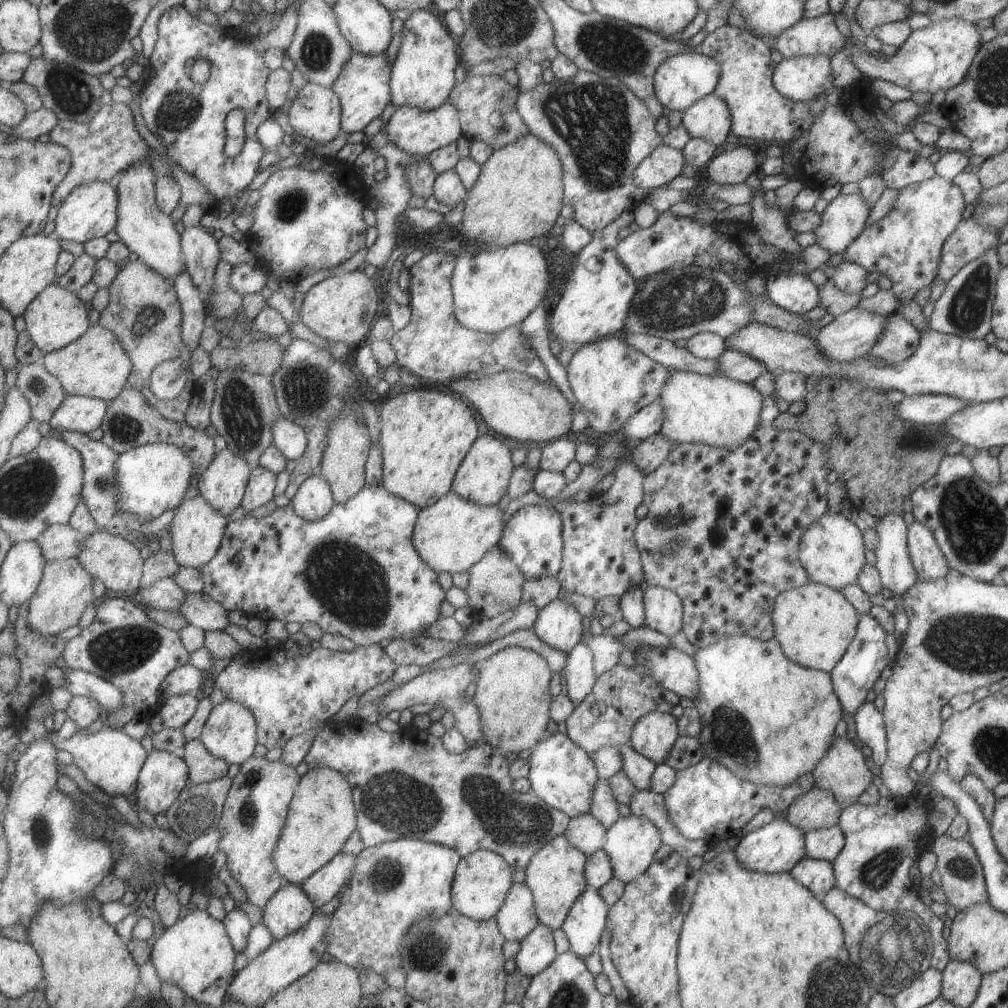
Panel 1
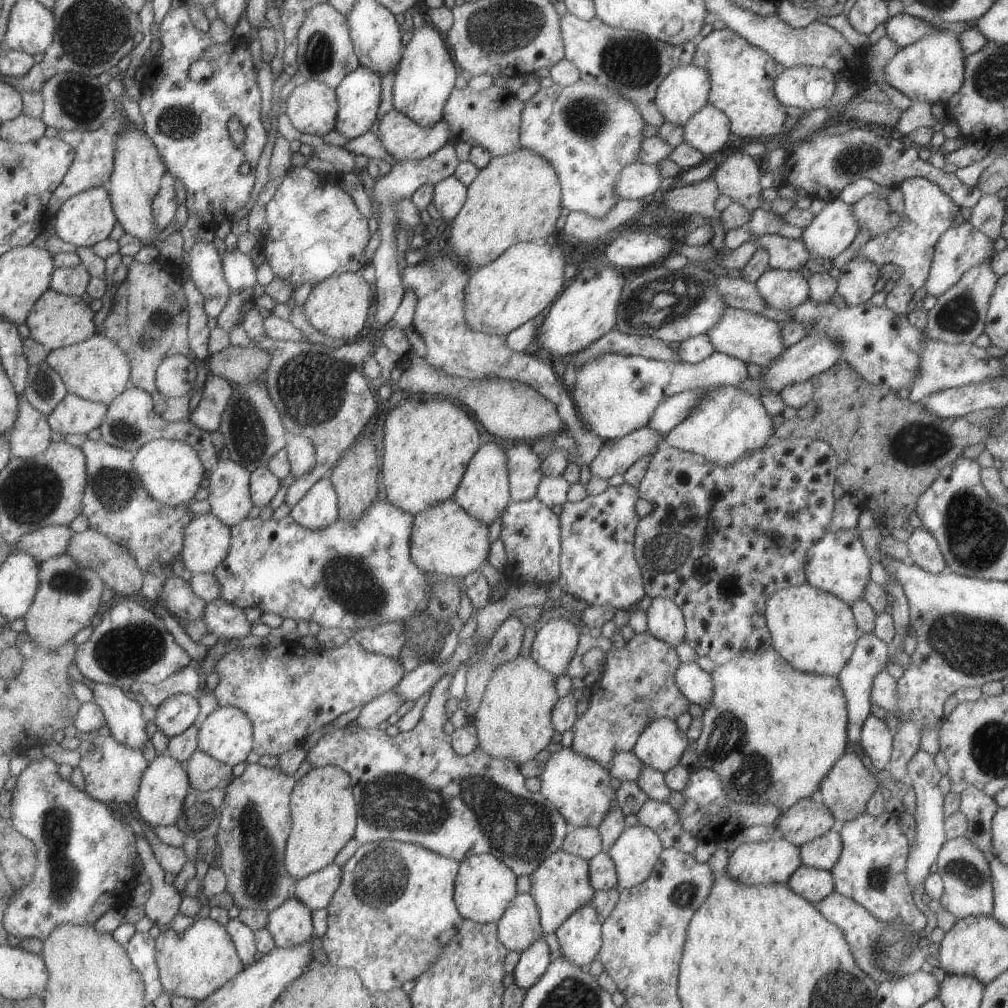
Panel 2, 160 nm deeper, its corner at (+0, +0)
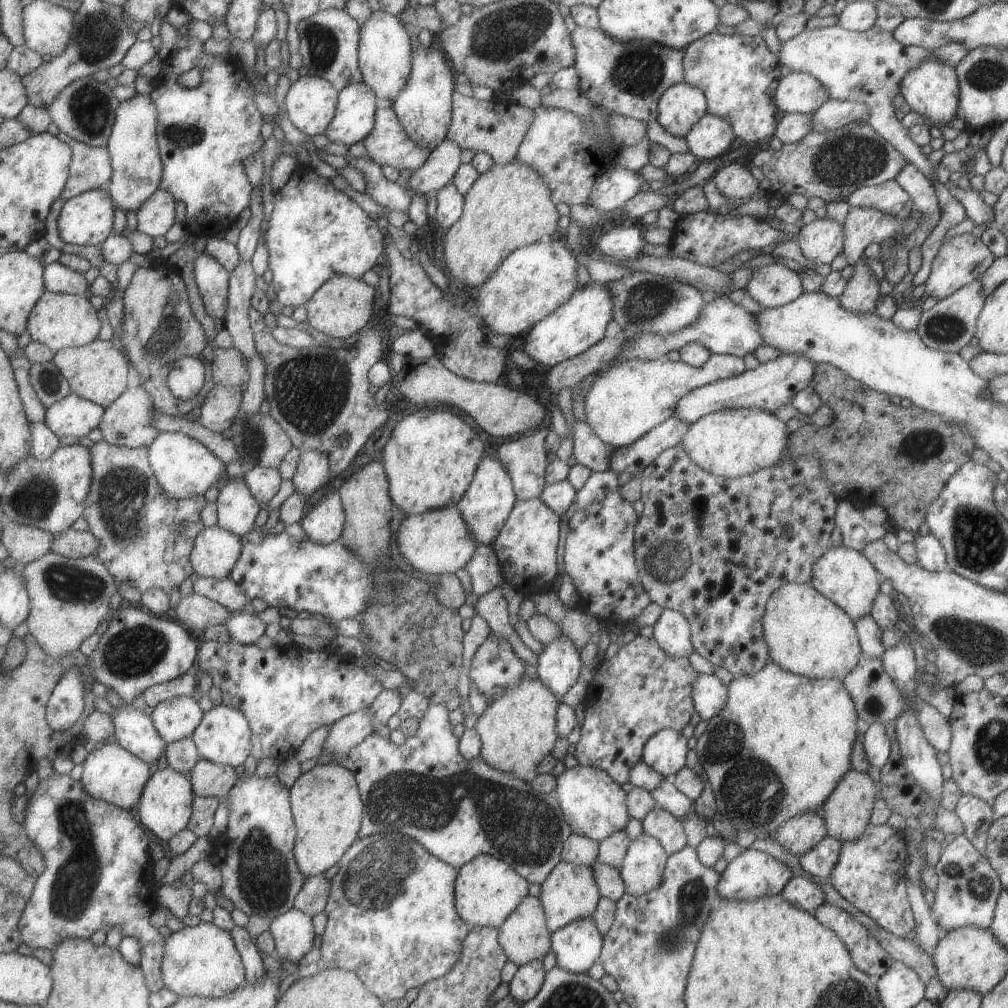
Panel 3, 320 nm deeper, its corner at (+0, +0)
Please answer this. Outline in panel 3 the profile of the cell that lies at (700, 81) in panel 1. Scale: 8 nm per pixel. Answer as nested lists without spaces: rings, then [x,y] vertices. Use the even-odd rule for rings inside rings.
[[[681,82],[663,92],[655,109],[661,128],[671,136],[684,138],[706,113],[706,98],[697,87]]]

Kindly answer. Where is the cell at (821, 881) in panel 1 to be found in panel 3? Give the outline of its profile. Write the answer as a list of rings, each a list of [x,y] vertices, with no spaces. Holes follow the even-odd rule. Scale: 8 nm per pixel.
[[[792,876],[781,889],[780,895],[785,902],[811,916],[814,916],[817,907],[824,902],[820,886],[807,877]]]

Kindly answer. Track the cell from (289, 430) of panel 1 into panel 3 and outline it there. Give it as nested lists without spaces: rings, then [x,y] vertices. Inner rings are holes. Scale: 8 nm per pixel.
[[[306,450],[301,451],[297,470],[290,481],[294,490],[306,498],[325,486],[328,480],[333,480],[333,477],[328,455],[321,451]]]

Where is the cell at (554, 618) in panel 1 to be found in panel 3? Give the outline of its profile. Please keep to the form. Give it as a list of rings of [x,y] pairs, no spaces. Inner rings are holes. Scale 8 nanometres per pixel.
[[[559,637],[543,645],[536,667],[538,679],[553,696],[562,702],[562,696],[580,678],[579,650],[567,638]]]

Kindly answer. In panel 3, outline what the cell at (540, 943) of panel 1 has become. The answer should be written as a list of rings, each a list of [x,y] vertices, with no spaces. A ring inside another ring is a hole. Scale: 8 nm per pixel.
[[[541,960],[518,966],[512,979],[508,982],[507,996],[520,1005],[527,1002],[541,988],[544,972]]]

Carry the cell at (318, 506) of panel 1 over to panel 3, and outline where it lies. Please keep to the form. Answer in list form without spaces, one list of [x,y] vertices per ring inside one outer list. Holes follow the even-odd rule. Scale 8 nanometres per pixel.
[[[332,492],[317,502],[301,520],[301,528],[314,543],[337,541],[343,532],[344,512],[338,493]]]

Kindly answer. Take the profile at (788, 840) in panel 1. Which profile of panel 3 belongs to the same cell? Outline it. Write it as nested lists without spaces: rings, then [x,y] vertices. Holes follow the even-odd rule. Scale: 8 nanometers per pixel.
[[[747,848],[741,851],[720,874],[716,889],[719,898],[728,901],[746,901],[759,897],[779,895],[785,883],[793,876],[791,869],[769,854]]]

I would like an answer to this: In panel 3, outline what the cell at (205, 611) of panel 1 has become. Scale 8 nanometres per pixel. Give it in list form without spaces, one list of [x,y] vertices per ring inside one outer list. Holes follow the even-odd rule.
[[[250,609],[243,612],[232,612],[232,617],[225,626],[230,630],[233,638],[245,644],[253,644],[266,634],[268,624],[256,616]]]

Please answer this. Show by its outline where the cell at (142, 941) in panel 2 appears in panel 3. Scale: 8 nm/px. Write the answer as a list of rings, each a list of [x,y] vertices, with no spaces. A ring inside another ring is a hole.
[[[54,772],[53,775],[46,780],[40,780],[36,790],[29,794],[30,801],[28,806],[28,813],[26,814],[26,821],[23,823],[26,826],[28,835],[31,840],[41,849],[46,860],[45,872],[37,879],[36,888],[32,894],[32,900],[29,901],[28,906],[25,909],[24,916],[21,917],[21,928],[24,942],[33,949],[49,949],[55,952],[60,945],[69,938],[79,937],[80,939],[91,940],[92,936],[100,930],[112,931],[116,927],[120,927],[123,931],[125,938],[135,938],[142,942],[143,956],[140,967],[145,972],[145,978],[147,978],[147,986],[151,989],[152,993],[156,993],[166,987],[164,983],[164,972],[162,965],[164,962],[167,938],[159,932],[157,927],[152,921],[153,906],[149,904],[147,896],[143,896],[143,888],[151,888],[151,894],[153,894],[153,860],[151,860],[151,854],[149,854],[149,836],[147,832],[143,830],[143,826],[135,820],[135,816],[127,809],[121,808],[116,804],[96,799],[89,791],[85,788],[83,781],[73,780],[69,775],[62,775]]]

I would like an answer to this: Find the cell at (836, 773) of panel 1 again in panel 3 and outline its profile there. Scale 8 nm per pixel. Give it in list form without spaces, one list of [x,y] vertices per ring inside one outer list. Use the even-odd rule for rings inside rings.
[[[850,768],[815,812],[824,820],[826,836],[841,842],[857,840],[870,823],[870,814],[877,799],[876,789],[867,773]]]

